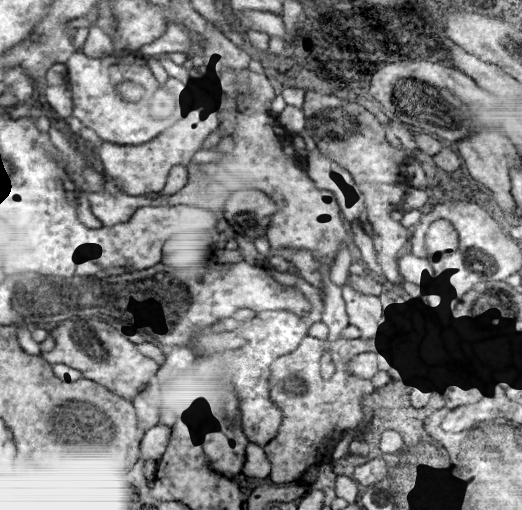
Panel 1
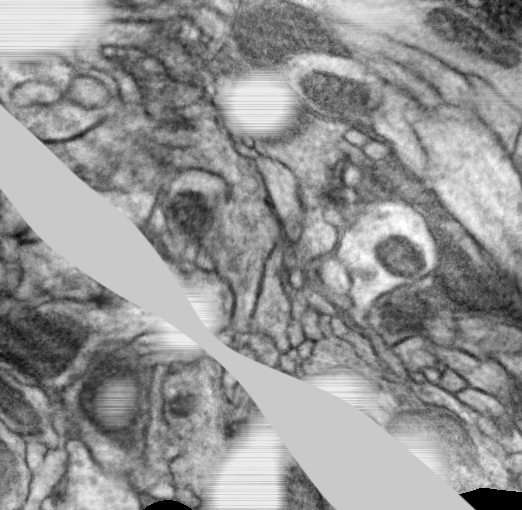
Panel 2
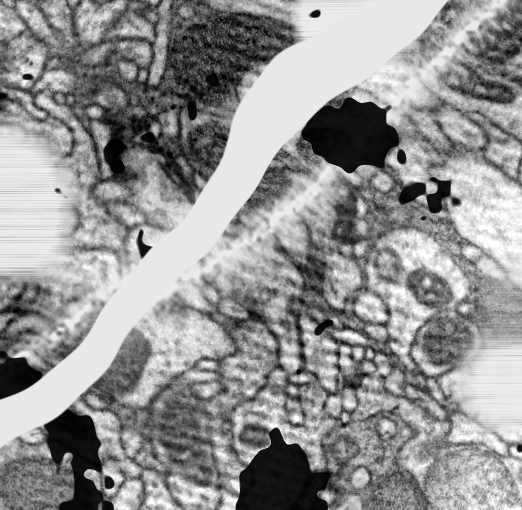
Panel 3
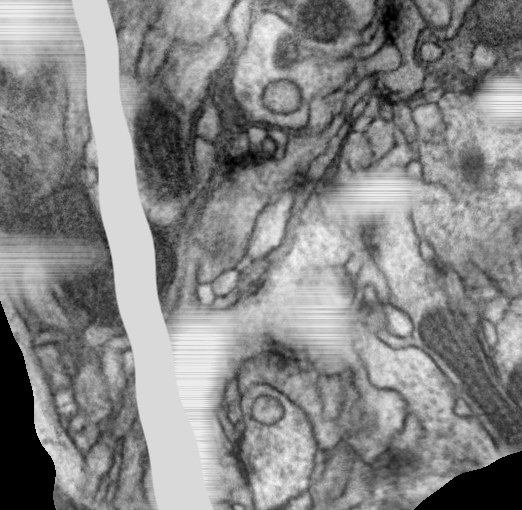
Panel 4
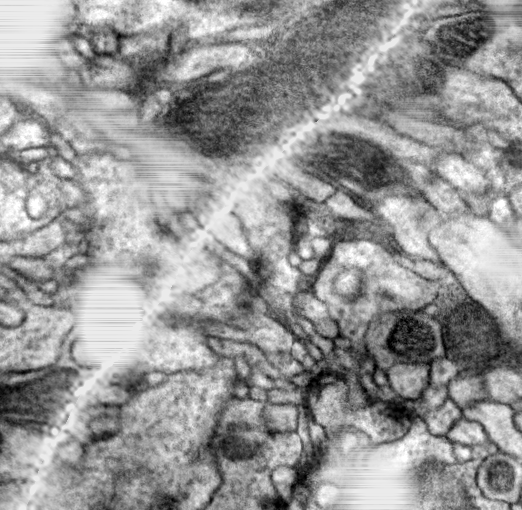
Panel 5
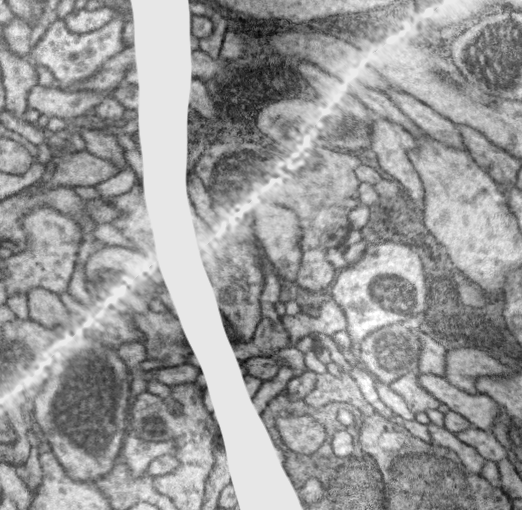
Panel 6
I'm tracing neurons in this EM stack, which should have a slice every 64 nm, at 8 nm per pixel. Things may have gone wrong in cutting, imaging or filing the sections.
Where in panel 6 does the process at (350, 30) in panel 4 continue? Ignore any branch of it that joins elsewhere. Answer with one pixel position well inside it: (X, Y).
(394, 351)

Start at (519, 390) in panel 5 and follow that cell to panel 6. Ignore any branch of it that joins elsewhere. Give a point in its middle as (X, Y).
(462, 365)

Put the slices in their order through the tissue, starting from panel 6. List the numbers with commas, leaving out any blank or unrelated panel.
6, 2, 3, 1, 4, 5

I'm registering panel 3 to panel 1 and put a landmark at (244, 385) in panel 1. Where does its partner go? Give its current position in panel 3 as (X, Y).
(211, 438)

